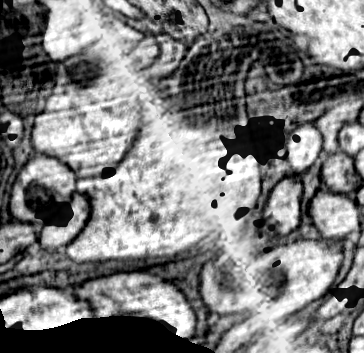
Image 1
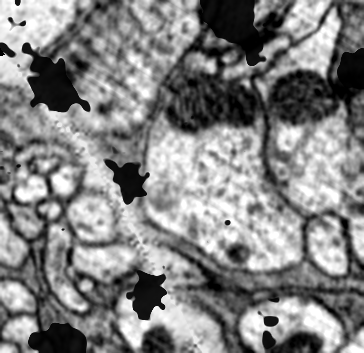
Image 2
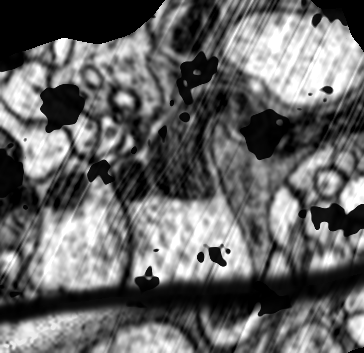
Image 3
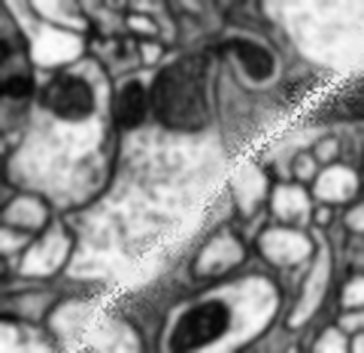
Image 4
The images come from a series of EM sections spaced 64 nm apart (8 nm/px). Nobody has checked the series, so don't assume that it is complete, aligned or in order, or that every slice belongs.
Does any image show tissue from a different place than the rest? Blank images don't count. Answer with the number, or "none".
none

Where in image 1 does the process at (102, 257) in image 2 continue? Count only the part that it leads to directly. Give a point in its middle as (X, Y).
(335, 215)

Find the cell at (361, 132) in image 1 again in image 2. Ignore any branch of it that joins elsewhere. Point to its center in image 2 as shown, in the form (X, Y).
(64, 181)

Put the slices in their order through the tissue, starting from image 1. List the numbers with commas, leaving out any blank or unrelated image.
1, 3, 4, 2

